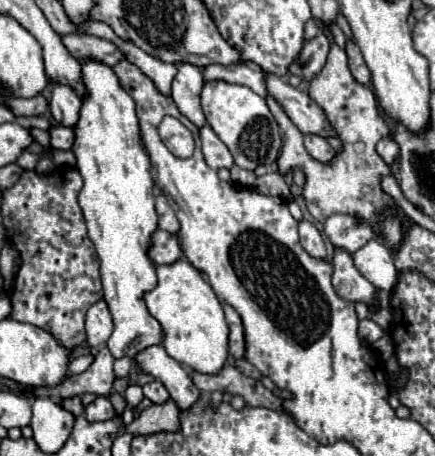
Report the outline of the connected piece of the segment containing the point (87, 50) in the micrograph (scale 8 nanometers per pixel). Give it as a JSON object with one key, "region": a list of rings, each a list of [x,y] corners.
{"region":[[[70,34],[62,36],[64,46],[70,50],[70,54],[78,60],[96,60],[108,66],[114,66],[118,60],[124,58],[124,54],[112,44],[96,36],[80,36],[80,34]]]}

